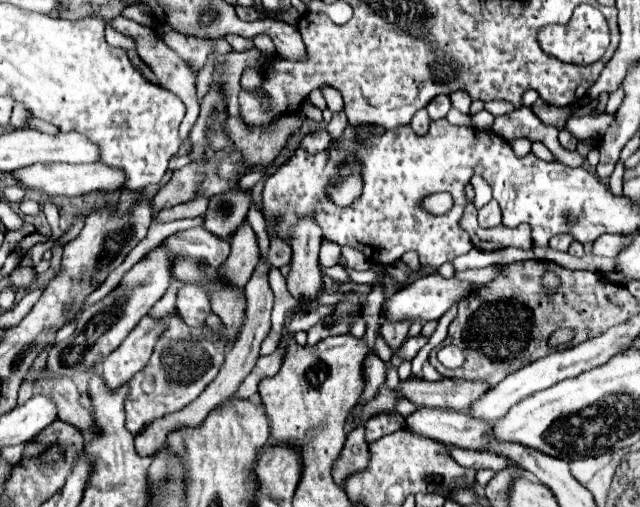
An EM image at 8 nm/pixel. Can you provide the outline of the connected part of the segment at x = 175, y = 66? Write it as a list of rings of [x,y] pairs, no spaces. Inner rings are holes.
[[[122,16],[110,20],[110,24],[112,24],[114,30],[118,30],[118,32],[122,32],[122,34],[126,34],[126,36],[136,36],[138,40],[144,38],[144,62],[152,68],[152,72],[156,74],[158,82],[160,82],[164,88],[168,88],[170,92],[174,92],[176,96],[180,96],[180,98],[184,100],[184,104],[186,104],[186,116],[184,116],[184,120],[182,120],[182,124],[180,124],[180,140],[186,140],[186,138],[188,138],[188,132],[190,132],[190,128],[192,128],[192,124],[196,122],[196,116],[198,116],[198,100],[196,100],[194,74],[190,72],[190,68],[186,66],[186,62],[184,62],[180,56],[176,56],[176,54],[162,42],[162,38],[160,38],[154,30],[150,30],[148,26],[136,24],[136,22],[126,20],[126,18],[122,18]]]

